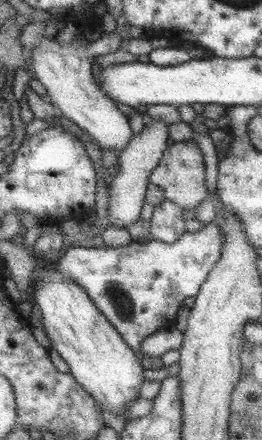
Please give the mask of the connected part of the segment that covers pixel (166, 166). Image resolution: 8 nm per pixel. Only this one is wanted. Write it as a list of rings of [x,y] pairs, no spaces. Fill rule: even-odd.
[[[192,139],[168,145],[158,165],[152,171],[149,183],[156,185],[162,191],[163,197],[172,201],[172,204],[182,209],[197,207],[207,197],[204,161],[198,145]]]

